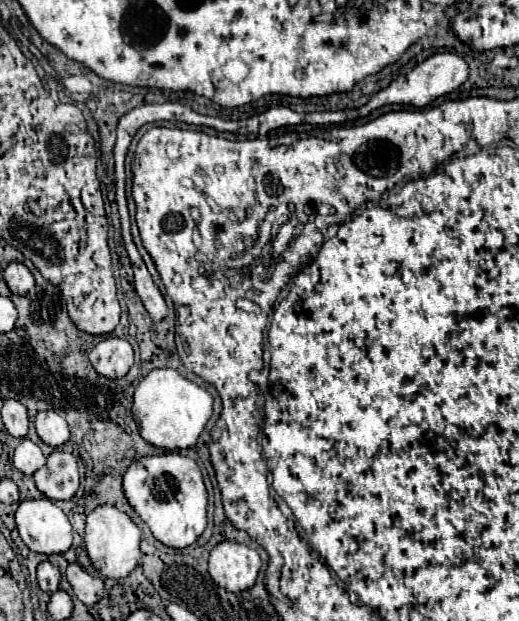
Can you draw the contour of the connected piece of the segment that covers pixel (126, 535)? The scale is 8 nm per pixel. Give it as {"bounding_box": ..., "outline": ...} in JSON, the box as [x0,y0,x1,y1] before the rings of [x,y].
{"bounding_box":[86,505,142,577],"outline":[[[100,505],[94,511],[88,513],[86,517],[86,551],[92,561],[92,565],[104,575],[104,577],[126,577],[140,559],[140,539],[142,539],[142,529],[116,505]]]}

